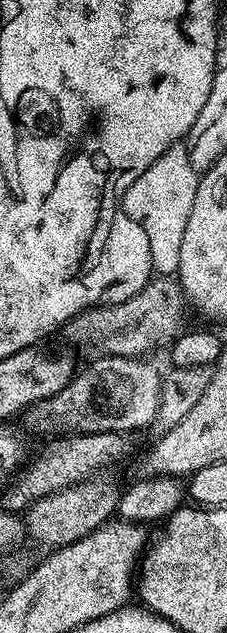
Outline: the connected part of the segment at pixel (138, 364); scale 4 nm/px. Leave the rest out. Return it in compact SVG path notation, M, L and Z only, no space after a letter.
M96 356L88 369L80 368L75 376L68 381L66 387L57 391L57 395L36 401L26 410L25 418L39 433L55 431L74 431L76 434L85 433L130 433L135 429L143 429L154 422L159 404L161 403L161 387L163 379L160 370L155 370L149 360L137 357Z

